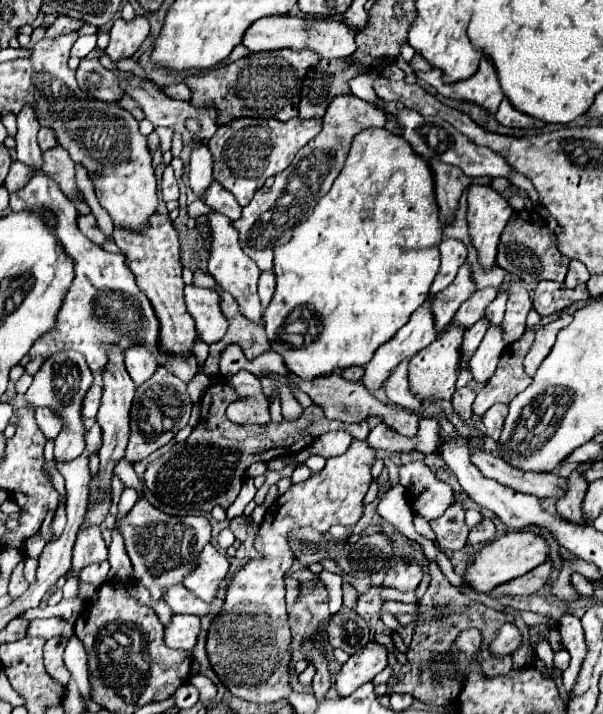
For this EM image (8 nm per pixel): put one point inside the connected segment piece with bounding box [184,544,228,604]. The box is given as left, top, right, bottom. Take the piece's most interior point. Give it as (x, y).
(210, 571)

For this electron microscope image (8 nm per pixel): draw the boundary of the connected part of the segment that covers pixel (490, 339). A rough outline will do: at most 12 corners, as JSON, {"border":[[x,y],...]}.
{"border":[[490,326],[470,360],[474,382],[492,378],[502,350],[502,330]]}

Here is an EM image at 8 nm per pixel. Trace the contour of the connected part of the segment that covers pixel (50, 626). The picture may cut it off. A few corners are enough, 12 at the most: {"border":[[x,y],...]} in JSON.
{"border":[[32,620],[28,636],[72,638],[66,620]]}

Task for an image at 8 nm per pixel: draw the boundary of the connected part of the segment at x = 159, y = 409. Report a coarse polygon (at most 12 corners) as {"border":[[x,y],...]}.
{"border":[[164,366],[136,390],[126,460],[188,424],[186,384]]}

